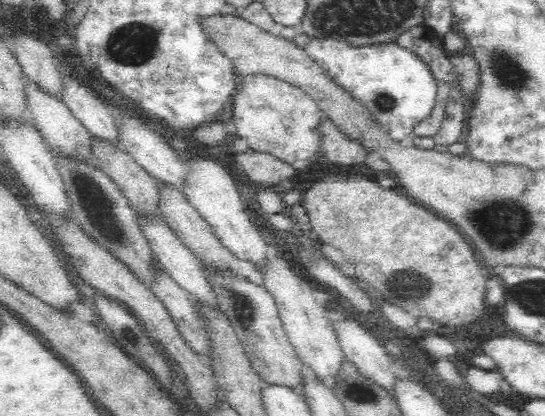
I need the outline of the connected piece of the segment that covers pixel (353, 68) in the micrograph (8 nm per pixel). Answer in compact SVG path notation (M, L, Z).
M310 38L304 52L324 70L368 114L374 126L382 128L390 144L400 146L416 138L416 126L424 122L438 102L438 78L432 68L412 50L398 42L352 46L336 38Z

